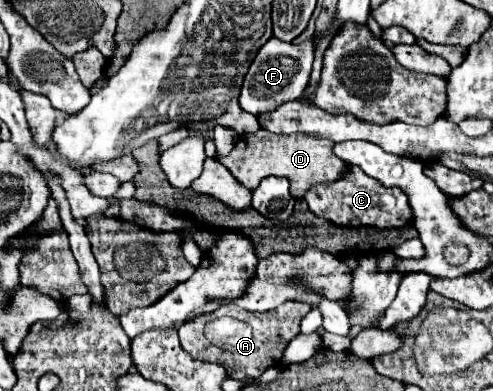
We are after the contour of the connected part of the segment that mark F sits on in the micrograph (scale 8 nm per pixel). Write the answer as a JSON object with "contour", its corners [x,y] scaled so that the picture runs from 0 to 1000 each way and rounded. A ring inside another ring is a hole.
{"contour":[[[643,90],[627,95],[615,110],[578,110],[562,95],[550,95],[525,125],[517,156],[505,171],[505,187],[497,192],[489,248],[485,248],[489,274],[505,289],[529,294],[529,289],[554,284],[562,269],[570,269],[578,258],[606,253],[627,212],[627,187],[631,187],[639,125],[643,125]]]}

